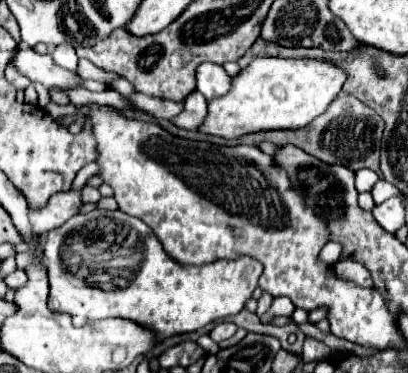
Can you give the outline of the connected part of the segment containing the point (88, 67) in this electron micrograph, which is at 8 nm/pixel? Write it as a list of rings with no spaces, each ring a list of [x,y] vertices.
[[[80,58],[80,62],[78,62],[78,70],[76,70],[76,72],[77,74],[80,74],[82,78],[100,80],[100,82],[108,82],[108,80],[116,80],[116,78],[120,78],[120,76],[114,74],[114,72],[106,72],[106,70],[94,66],[94,64],[92,64],[90,60],[86,60],[86,58]]]

